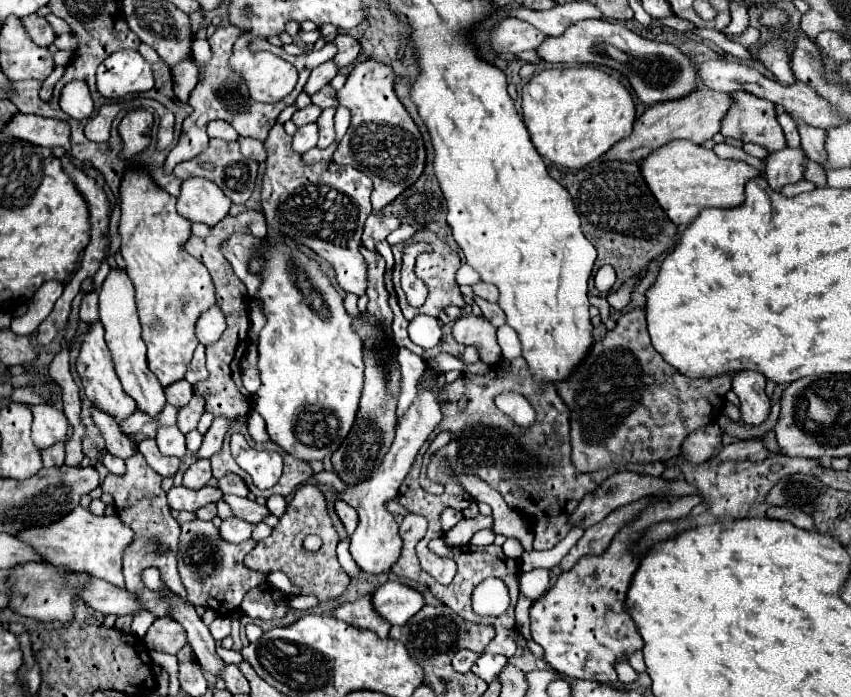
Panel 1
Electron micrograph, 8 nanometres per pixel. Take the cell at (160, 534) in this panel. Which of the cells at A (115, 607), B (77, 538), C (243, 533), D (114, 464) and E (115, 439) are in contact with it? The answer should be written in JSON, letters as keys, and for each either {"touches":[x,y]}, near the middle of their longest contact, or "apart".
{"A":{"touches":[135,595]},"B":{"touches":[126,547]},"C":"apart","D":{"touches":[120,474]},"E":{"touches":[134,450]}}

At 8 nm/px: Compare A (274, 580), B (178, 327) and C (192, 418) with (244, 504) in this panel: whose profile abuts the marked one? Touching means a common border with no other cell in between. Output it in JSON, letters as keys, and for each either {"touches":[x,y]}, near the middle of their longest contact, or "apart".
{"A":"apart","B":"apart","C":"apart"}

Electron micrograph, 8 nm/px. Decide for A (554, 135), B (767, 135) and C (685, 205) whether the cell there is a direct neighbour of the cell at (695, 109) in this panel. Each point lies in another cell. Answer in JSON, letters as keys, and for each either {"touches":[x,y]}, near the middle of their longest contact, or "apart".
{"A":{"touches":[620,140]},"B":{"touches":[727,110]},"C":{"touches":[670,142]}}

